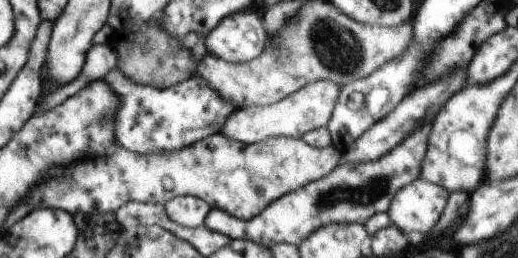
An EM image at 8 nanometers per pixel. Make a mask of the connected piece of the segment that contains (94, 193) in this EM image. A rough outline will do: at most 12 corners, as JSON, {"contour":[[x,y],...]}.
{"contour":[[213,134],[116,144],[27,203],[71,215],[193,195],[248,220],[331,173],[338,148]]}

